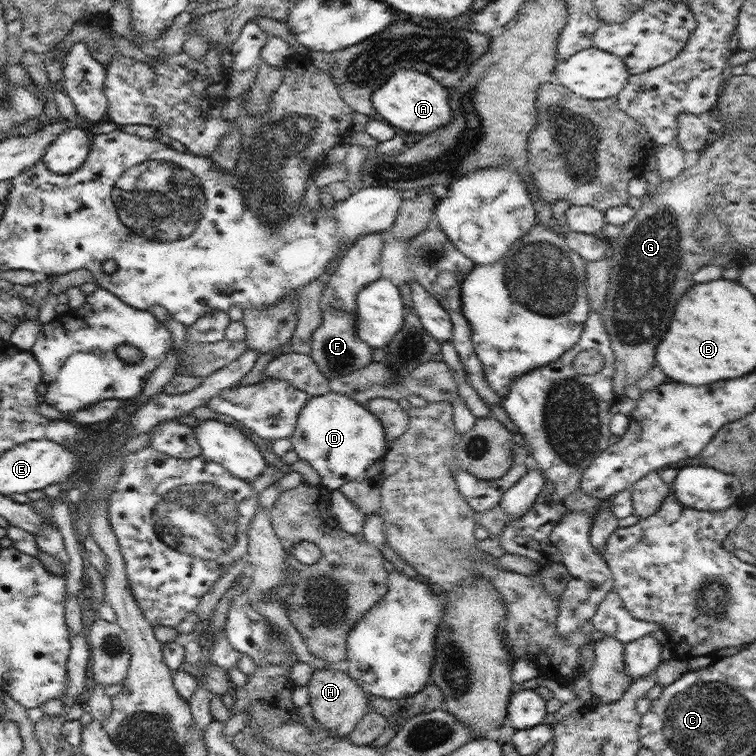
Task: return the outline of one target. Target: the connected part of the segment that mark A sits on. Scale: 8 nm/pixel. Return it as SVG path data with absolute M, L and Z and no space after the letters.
M397 68L388 81L372 94L372 102L377 117L418 138L448 125L452 119L448 89L439 84L432 76L422 74L418 70L411 70L411 68Z

